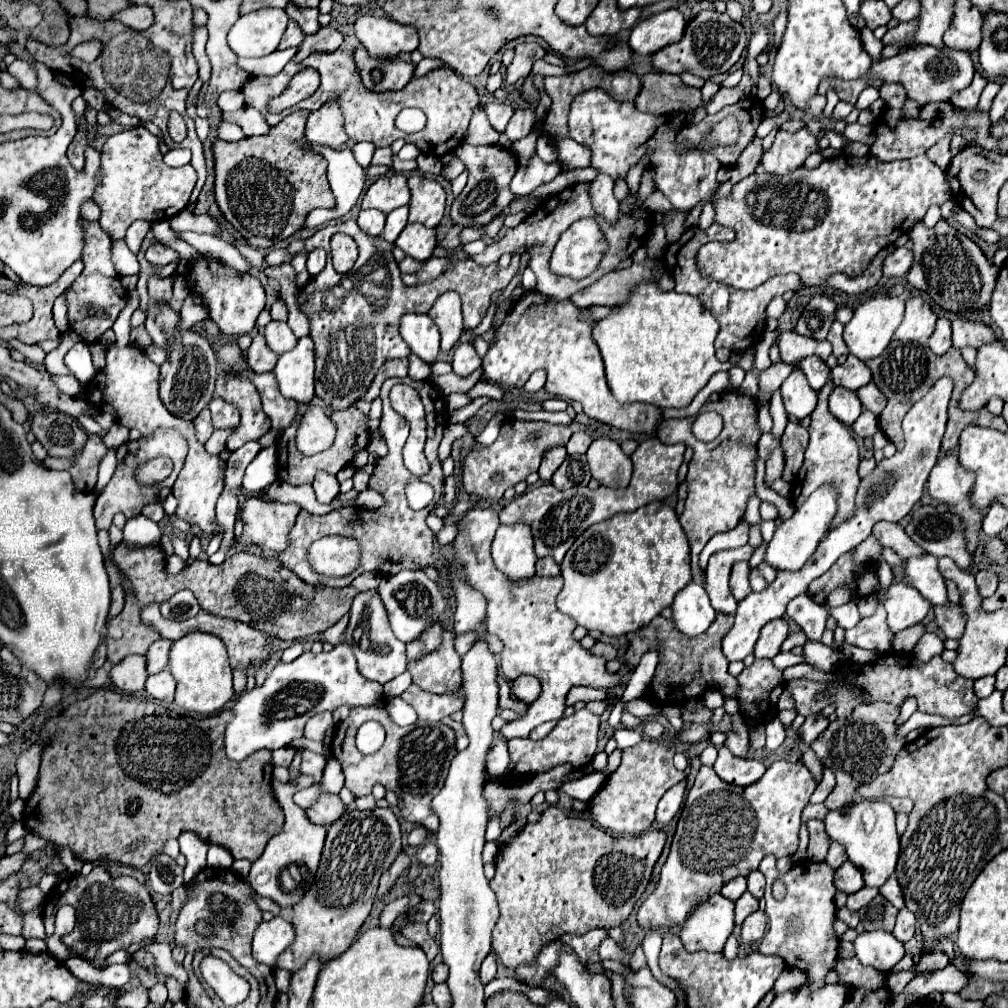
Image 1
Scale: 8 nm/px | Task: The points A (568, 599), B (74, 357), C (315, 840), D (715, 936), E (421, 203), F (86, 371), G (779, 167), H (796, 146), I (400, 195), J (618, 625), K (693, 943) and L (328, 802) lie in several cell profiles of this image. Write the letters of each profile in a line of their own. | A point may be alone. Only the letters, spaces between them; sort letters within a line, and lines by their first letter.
A J
B F
C
D K
E
G H
I
L

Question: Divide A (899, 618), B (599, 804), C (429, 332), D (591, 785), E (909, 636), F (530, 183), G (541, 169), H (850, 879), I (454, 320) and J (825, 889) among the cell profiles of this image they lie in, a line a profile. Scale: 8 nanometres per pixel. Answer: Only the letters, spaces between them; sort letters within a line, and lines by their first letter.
A
B
C
D
E
F G
H
I
J

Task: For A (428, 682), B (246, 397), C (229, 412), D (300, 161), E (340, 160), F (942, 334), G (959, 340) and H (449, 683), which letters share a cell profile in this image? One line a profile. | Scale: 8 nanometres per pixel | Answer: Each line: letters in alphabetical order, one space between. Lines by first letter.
A H
B
C
D
E
F
G

